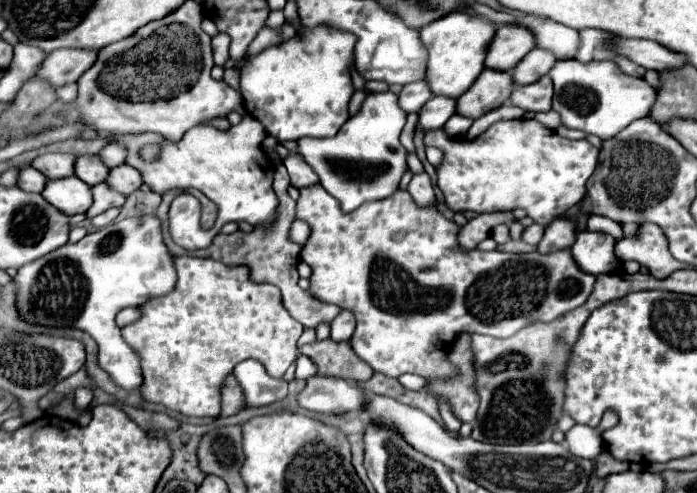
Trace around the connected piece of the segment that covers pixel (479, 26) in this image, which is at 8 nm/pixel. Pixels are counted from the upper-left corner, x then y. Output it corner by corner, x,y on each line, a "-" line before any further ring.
468,12
446,14
438,22
430,22
422,28
422,40
430,54
426,82
430,84
434,94
458,98
476,82
476,78
484,70
484,58
488,52
488,44
496,34
496,28
496,24

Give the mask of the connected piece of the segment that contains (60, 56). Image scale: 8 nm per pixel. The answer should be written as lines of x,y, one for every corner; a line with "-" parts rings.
64,48
48,54
42,68
36,76
52,82
54,88
64,86
68,82
76,82
98,58
98,50
80,50
80,48

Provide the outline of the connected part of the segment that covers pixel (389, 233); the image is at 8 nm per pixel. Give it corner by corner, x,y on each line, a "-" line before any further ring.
320,184
300,188
296,202
296,218
308,222
312,234
302,250
302,260
312,266
310,292
328,304
348,308
356,316
356,330
352,334
354,352
388,378
398,378
406,372
422,378
452,378
456,366
448,362
448,348
460,332
488,334
508,338
532,322
552,322
558,316
582,306
592,294
596,276
584,274
568,250
540,254
510,252
482,252
462,250
458,246
460,226
446,220
436,206
416,206
406,190
396,190
392,196
344,214
340,202
330,196

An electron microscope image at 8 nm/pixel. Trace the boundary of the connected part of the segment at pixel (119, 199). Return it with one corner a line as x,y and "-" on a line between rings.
100,182
92,188
92,194
94,194
94,204
90,206
90,210
86,212
88,218
94,218
98,214
102,214
104,210
112,208
112,206
122,206
126,196
124,194
116,194
116,190
112,190
106,182

